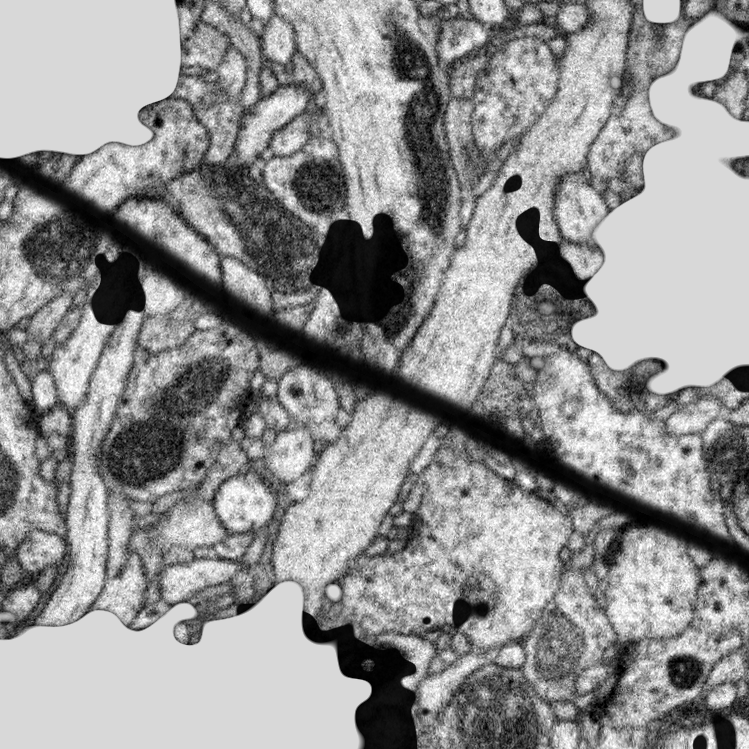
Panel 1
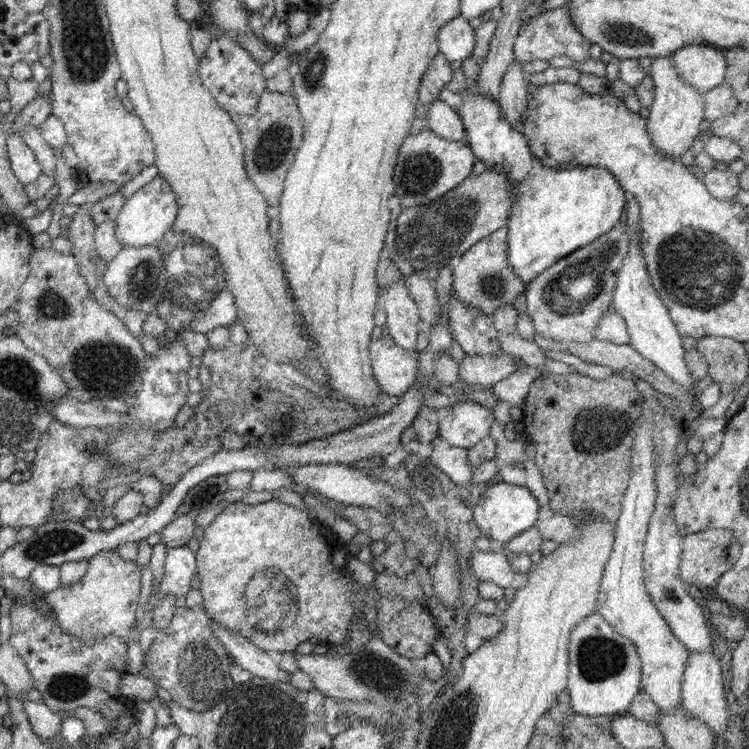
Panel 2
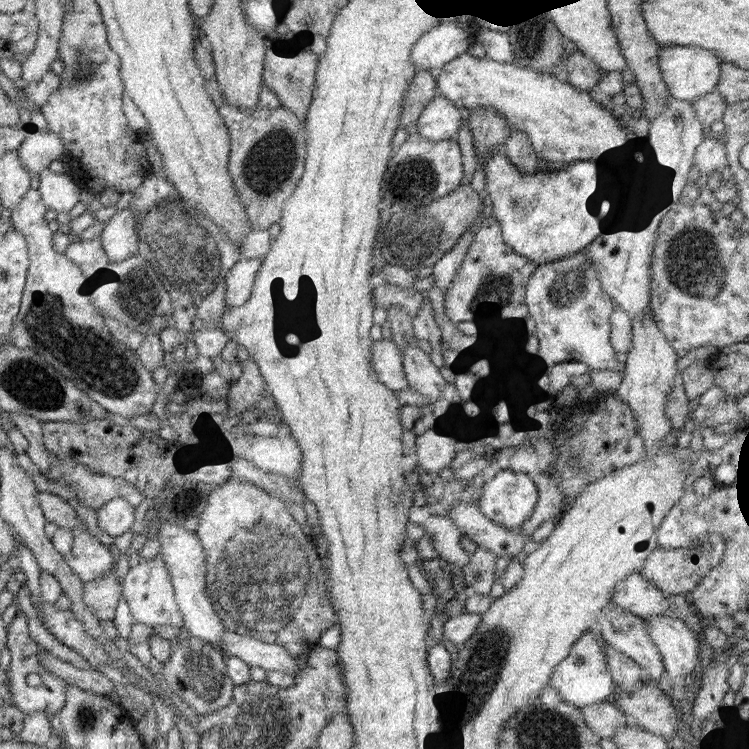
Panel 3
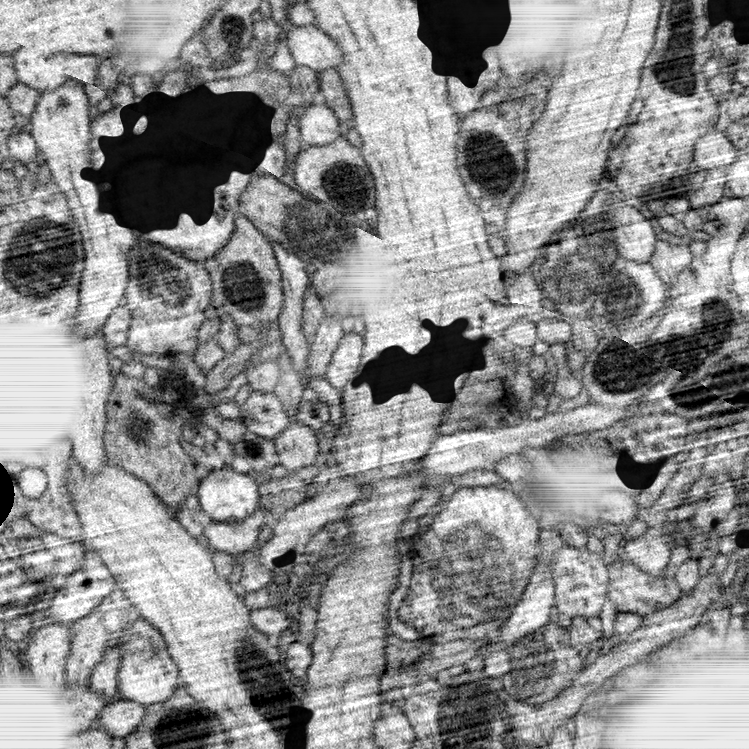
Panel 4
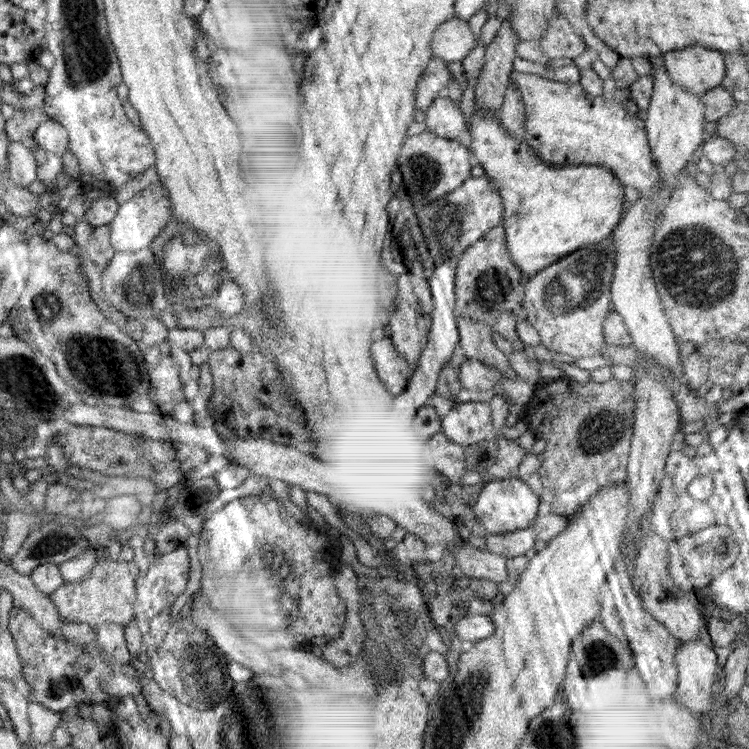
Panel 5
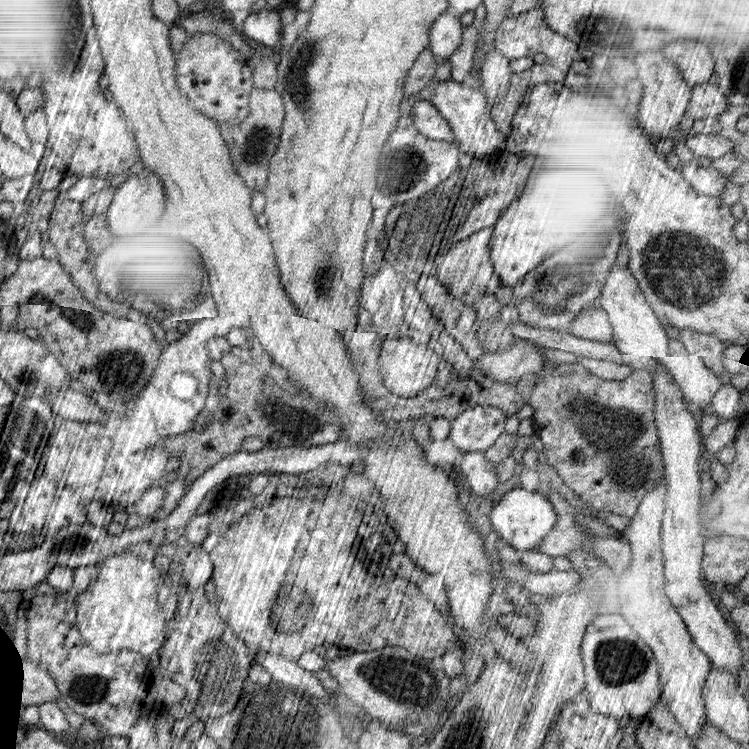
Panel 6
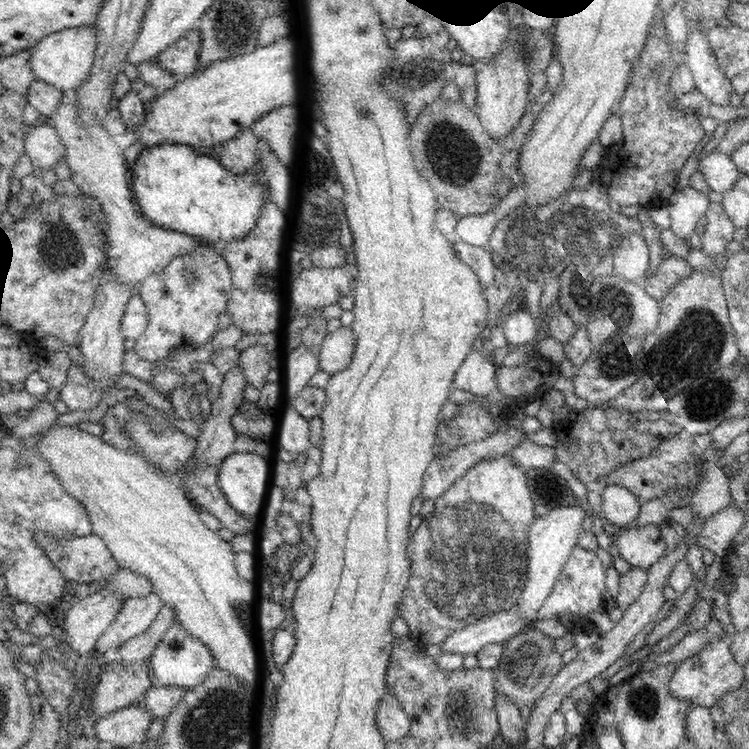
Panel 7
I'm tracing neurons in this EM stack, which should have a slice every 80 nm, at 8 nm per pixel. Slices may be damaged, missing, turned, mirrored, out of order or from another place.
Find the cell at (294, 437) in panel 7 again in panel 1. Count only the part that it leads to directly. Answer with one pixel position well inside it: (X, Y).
(288, 457)

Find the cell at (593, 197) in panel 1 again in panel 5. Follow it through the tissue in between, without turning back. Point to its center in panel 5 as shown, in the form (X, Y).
(138, 221)

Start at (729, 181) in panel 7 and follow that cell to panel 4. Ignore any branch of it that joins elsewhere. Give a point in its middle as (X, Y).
(713, 150)

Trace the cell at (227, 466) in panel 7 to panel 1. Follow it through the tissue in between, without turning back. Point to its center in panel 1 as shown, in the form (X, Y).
(244, 503)

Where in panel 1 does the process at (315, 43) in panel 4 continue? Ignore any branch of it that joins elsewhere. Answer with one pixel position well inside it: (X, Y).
(277, 43)

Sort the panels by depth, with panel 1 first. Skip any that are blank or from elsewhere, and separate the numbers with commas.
1, 6, 2, 5, 4, 3, 7

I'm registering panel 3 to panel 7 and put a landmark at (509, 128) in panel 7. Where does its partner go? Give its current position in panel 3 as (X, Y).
(233, 115)

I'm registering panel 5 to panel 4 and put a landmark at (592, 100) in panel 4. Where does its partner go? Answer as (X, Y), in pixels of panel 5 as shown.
(169, 94)

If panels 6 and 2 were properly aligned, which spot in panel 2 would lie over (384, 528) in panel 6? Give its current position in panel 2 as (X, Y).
(368, 526)

